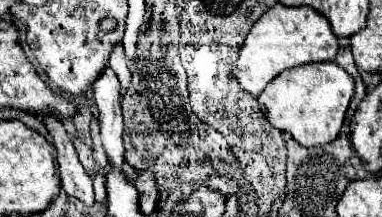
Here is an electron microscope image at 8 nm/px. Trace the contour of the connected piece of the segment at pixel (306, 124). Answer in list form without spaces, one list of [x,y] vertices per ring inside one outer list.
[[[333,60],[303,64],[281,72],[267,84],[257,100],[273,128],[289,132],[303,146],[323,146],[337,138],[353,90],[353,78]]]

